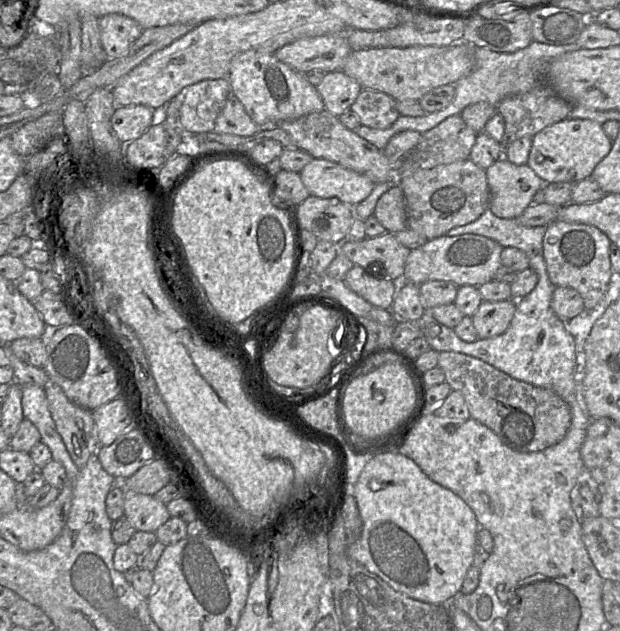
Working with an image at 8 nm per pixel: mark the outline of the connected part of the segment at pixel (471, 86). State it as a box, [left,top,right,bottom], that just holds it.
[352,41,580,150]

